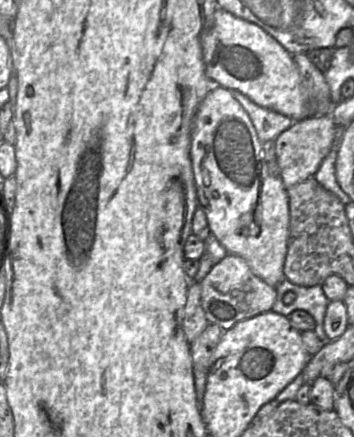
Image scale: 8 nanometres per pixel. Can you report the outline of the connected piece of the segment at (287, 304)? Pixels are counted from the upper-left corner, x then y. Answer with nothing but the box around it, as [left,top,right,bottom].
[271,278,330,343]

